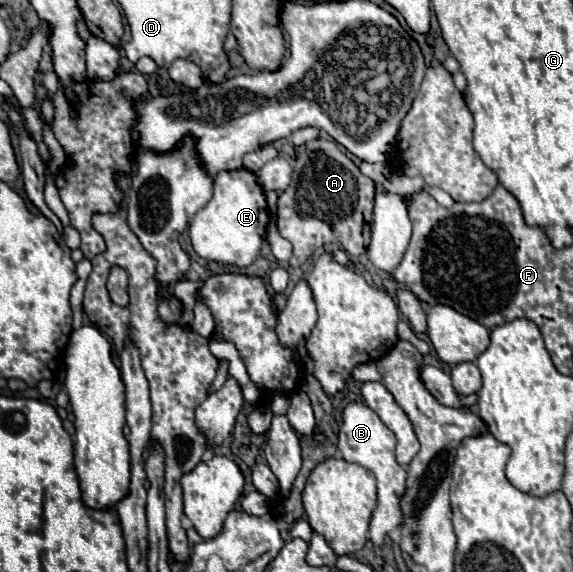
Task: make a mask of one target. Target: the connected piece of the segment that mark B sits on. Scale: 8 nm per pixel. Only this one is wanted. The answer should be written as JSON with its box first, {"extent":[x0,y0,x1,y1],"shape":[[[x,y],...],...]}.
{"extent":[339,402,407,546],"shape":[[[353,402],[353,404],[345,406],[345,410],[343,410],[343,422],[341,422],[341,432],[339,432],[339,450],[347,462],[355,462],[355,464],[369,468],[377,478],[379,500],[377,500],[377,508],[371,516],[369,534],[371,534],[371,542],[375,546],[383,546],[387,534],[403,524],[401,498],[405,494],[407,472],[395,460],[395,434],[379,420],[379,416],[371,408],[367,408],[361,402]]]}

